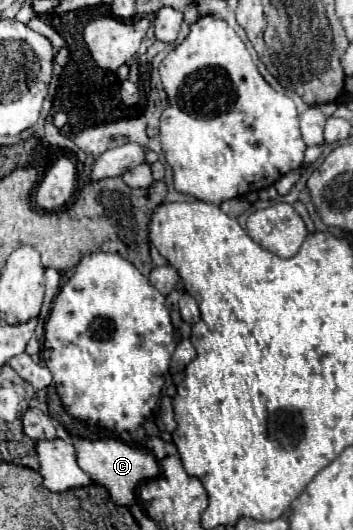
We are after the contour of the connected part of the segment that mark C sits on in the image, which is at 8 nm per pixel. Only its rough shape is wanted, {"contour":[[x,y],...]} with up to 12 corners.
{"contour":[[76,439],[80,469],[116,505],[156,479],[150,451],[120,439]]}

